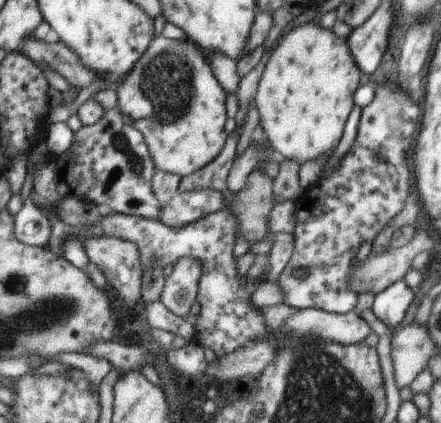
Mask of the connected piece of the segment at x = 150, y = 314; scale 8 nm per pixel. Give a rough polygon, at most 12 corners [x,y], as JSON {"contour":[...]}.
{"contour":[[164,303],[146,305],[151,328],[194,341],[193,325],[170,312]]}

